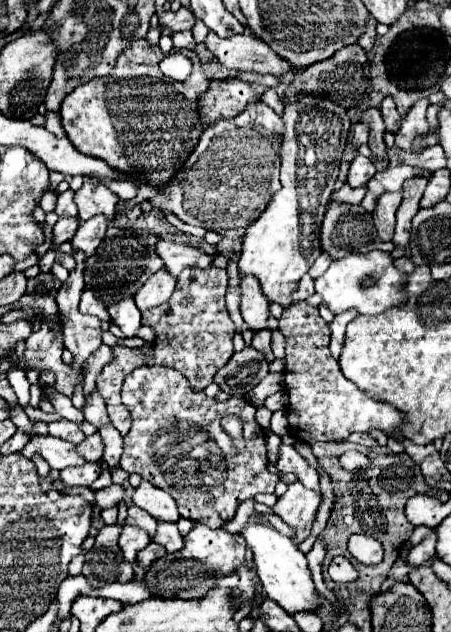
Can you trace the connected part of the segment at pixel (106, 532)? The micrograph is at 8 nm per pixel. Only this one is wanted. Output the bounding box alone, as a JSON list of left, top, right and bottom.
[83,525,133,587]

